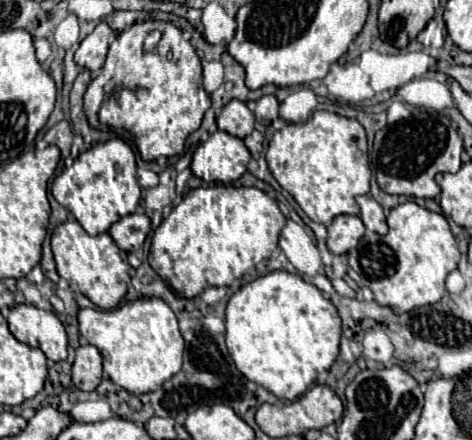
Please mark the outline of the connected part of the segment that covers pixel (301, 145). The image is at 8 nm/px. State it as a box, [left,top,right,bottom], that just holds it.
[267,111,369,223]

